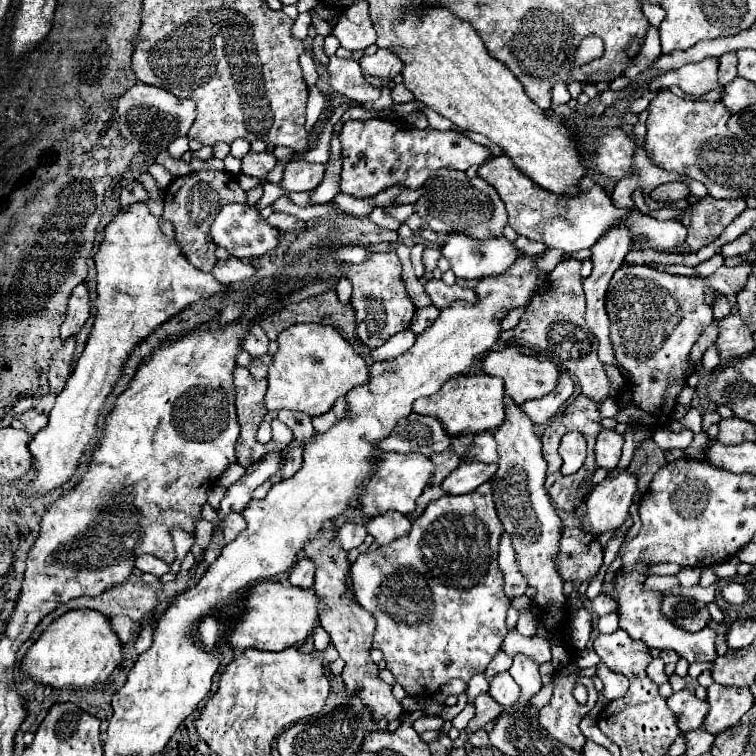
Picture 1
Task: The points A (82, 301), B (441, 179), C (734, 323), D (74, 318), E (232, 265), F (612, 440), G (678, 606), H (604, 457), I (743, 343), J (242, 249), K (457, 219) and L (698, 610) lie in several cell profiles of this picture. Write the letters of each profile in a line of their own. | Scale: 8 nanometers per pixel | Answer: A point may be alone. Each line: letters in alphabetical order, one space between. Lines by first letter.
A D
B K
C I
E
F H
G L
J

